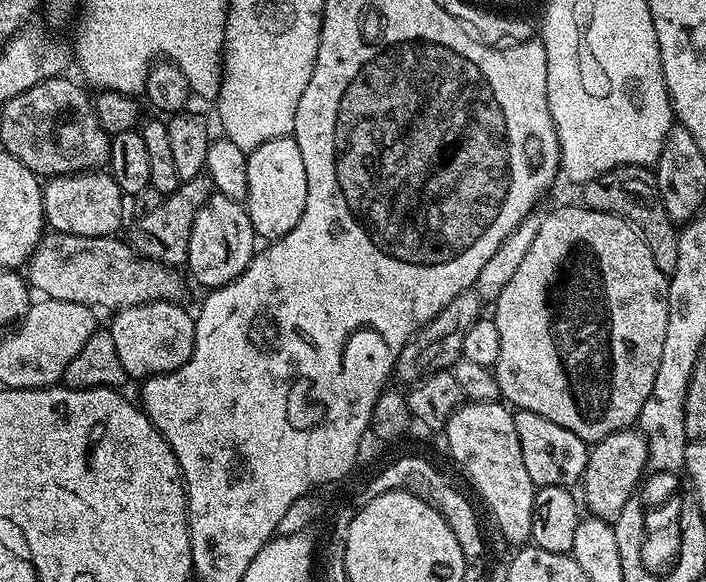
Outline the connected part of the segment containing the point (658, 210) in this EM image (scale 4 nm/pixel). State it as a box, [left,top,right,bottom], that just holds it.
[583,164,678,274]

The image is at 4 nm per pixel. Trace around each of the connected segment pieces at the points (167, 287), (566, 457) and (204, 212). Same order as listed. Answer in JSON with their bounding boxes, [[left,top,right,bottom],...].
[[26,231,184,310],[514,411,589,488],[186,194,258,290]]

